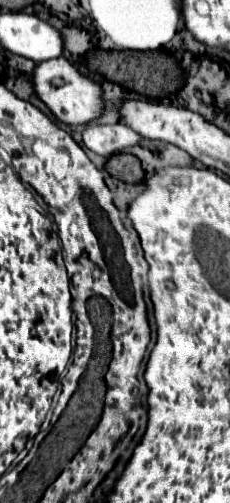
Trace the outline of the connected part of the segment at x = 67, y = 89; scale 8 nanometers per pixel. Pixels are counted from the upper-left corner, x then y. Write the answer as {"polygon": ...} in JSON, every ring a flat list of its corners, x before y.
{"polygon":[[66,57,38,63,34,71,34,89,38,97,50,107,50,111,68,125,88,125,104,111,104,91,100,83,90,79,88,75,82,75]]}

